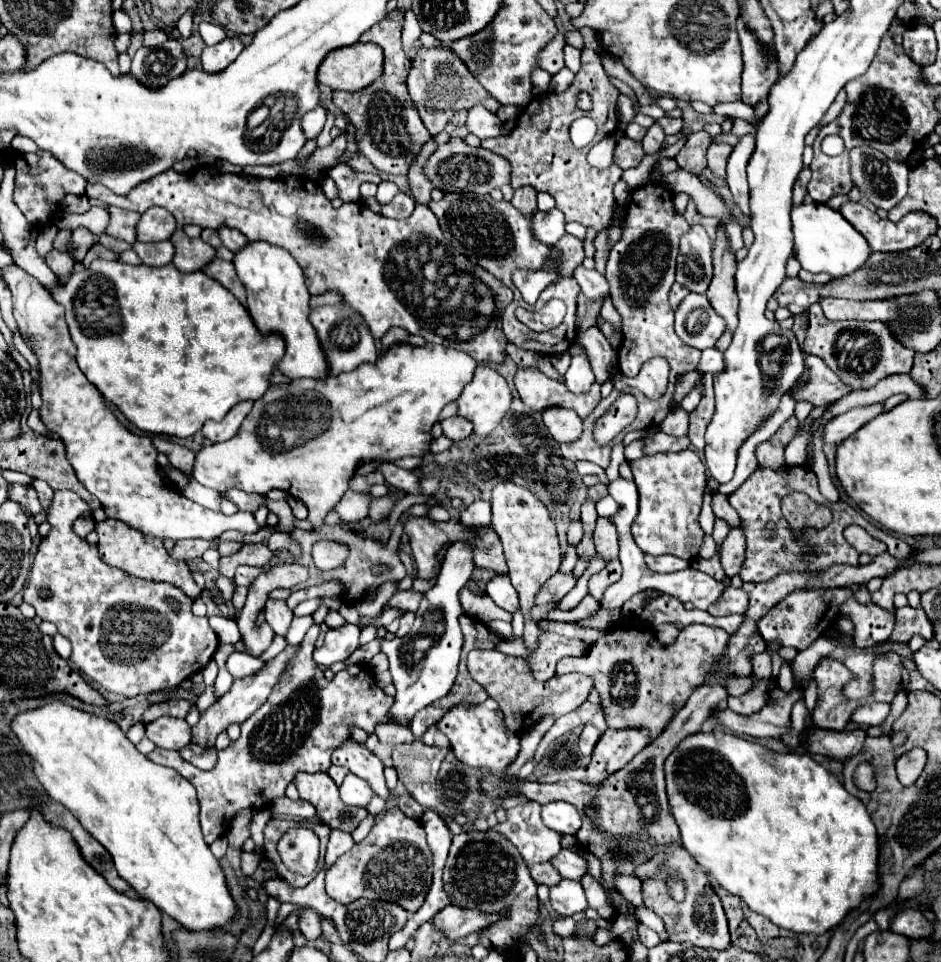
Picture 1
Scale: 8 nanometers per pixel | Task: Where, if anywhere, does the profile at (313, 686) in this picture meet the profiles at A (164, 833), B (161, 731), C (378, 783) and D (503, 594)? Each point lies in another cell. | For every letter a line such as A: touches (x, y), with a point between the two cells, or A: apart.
A: touches (192, 787)
B: touches (167, 749)
C: touches (337, 748)
D: apart

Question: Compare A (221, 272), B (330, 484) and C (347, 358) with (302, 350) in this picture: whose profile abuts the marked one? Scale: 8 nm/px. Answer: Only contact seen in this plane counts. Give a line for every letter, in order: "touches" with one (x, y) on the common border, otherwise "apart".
A: touches (241, 282)
B: touches (310, 378)
C: touches (318, 336)

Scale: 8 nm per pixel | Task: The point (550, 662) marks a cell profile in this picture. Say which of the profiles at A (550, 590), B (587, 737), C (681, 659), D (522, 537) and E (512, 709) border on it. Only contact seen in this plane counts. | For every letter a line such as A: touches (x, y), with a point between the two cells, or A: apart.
A: apart
B: apart
C: touches (571, 656)
D: touches (538, 643)
E: touches (533, 675)

